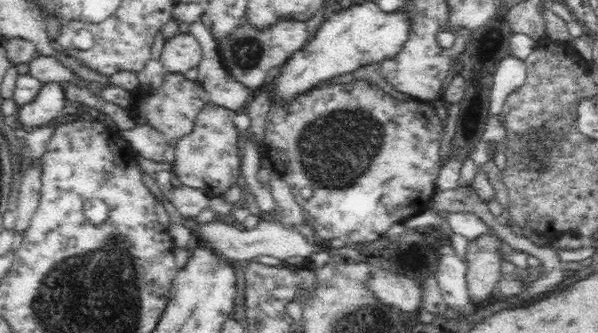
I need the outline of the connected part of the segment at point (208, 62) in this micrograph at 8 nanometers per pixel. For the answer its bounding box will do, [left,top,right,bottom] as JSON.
[189,22,252,110]

